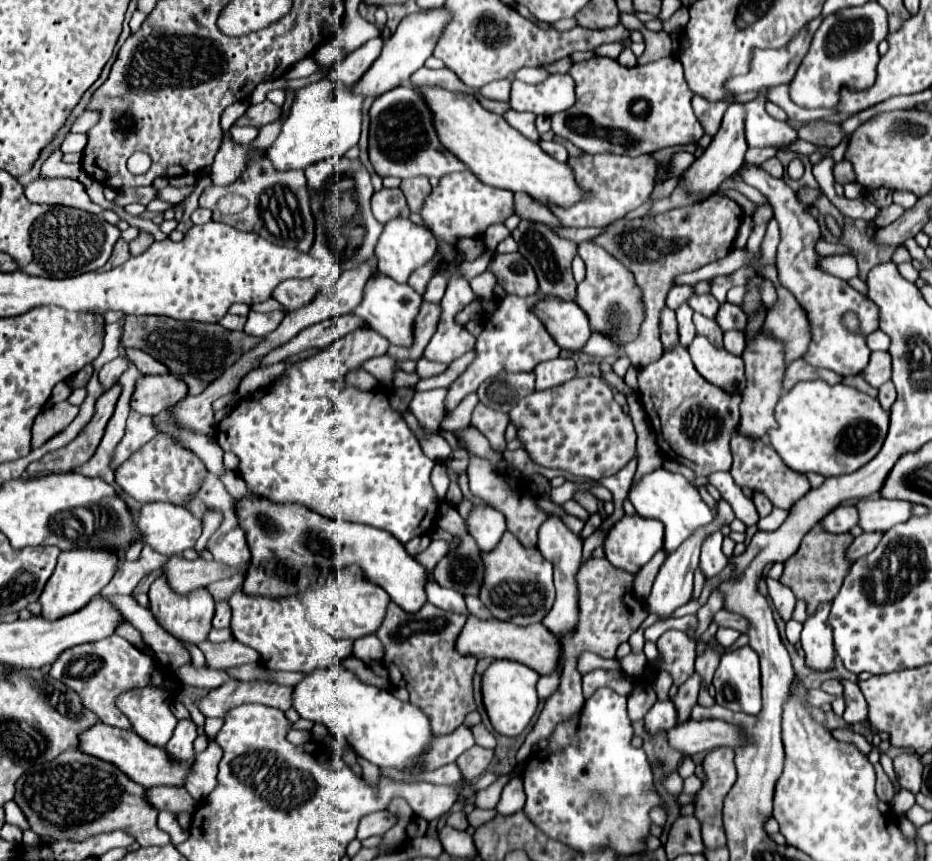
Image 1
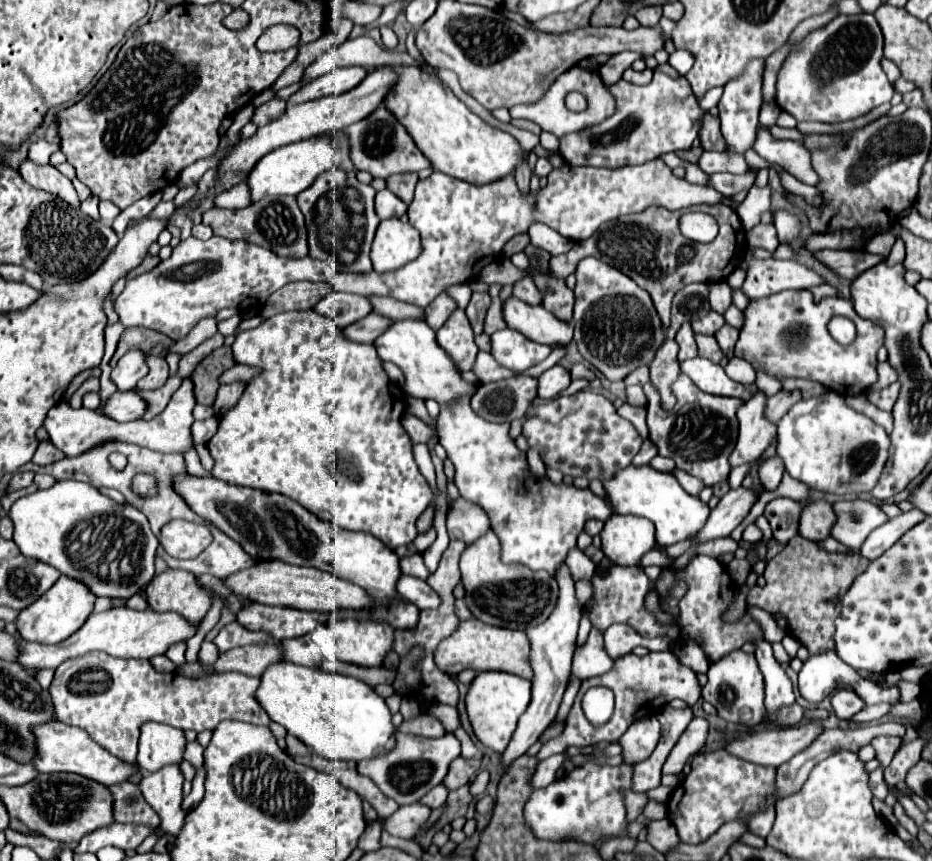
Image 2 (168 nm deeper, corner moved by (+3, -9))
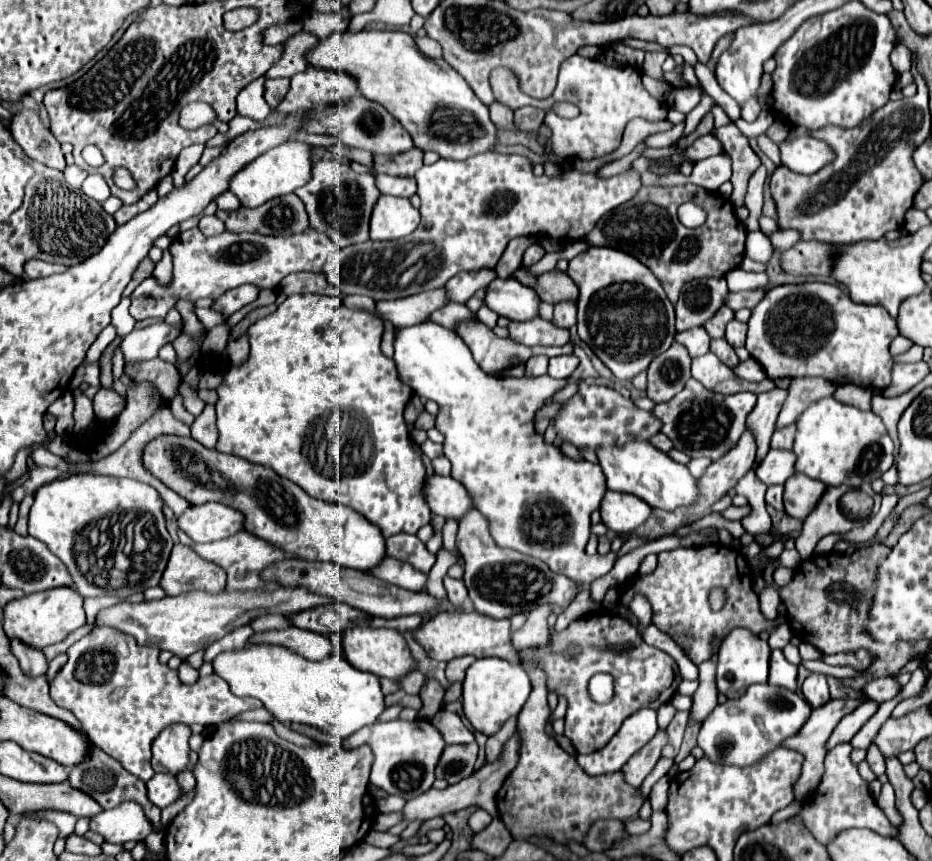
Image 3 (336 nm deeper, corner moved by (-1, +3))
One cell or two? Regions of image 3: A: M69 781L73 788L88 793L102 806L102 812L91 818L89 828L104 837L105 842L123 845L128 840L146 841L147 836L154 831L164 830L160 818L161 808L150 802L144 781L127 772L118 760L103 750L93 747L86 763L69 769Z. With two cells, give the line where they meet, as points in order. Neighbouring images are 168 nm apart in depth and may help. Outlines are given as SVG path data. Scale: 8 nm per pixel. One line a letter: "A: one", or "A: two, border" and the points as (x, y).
A: two, border (103, 809), (116, 807), (122, 802), (131, 800), (143, 809), (145, 815), (158, 829)

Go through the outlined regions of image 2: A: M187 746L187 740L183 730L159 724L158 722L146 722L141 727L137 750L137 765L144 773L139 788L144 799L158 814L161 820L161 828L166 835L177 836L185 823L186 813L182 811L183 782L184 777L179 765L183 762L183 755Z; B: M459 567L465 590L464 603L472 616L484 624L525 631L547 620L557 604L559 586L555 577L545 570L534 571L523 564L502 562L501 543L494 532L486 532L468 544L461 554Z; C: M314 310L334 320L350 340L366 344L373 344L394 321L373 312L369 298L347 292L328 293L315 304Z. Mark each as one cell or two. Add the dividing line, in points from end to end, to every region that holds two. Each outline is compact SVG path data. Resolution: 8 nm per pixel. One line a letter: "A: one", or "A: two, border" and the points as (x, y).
A: two, border (178, 765), (167, 764), (153, 772), (146, 772), (144, 774)
B: one
C: two, border (372, 311), (357, 320), (343, 329)

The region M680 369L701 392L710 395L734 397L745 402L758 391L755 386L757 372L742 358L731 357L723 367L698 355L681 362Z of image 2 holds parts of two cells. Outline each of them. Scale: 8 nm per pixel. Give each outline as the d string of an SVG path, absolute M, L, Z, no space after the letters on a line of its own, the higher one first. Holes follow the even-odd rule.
M699 355L681 362L680 369L701 392L710 395L734 397L745 402L758 391L755 384L744 385L734 382L726 374L725 367Z
M731 357L725 371L731 380L744 385L755 384L757 378L757 372L754 371L752 364L747 360L742 360L742 358Z

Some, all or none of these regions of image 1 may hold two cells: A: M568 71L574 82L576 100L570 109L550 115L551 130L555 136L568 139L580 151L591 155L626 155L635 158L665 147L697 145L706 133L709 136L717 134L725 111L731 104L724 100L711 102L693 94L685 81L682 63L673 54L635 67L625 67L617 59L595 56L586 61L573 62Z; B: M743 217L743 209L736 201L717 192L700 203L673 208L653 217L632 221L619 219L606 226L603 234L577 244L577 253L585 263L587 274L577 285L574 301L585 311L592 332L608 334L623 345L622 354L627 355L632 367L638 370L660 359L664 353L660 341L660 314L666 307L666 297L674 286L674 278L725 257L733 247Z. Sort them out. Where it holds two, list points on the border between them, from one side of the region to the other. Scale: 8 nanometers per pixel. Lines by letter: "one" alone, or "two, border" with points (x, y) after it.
A: two, border (694, 94), (691, 97), (691, 108), (705, 133)
B: two, border (591, 240), (612, 254), (633, 275), (640, 293), (643, 318), (637, 336), (625, 346)

